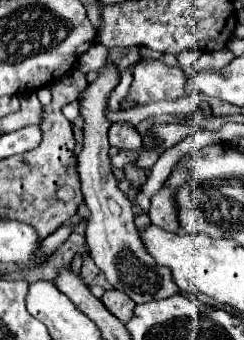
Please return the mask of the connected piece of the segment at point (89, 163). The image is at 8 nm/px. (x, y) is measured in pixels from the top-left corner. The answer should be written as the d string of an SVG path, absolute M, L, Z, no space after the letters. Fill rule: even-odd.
M105 64L101 70L101 76L89 84L85 90L85 98L81 100L81 116L85 118L85 146L79 154L79 180L81 180L81 192L83 192L83 204L89 208L89 216L85 220L85 236L87 246L91 252L91 258L95 260L97 268L105 274L107 282L115 288L125 292L135 304L145 304L149 300L169 298L179 292L177 284L171 278L169 268L159 268L155 260L145 252L141 240L137 238L137 230L133 224L135 212L129 202L129 198L117 188L117 178L111 174L109 164L109 142L107 142L107 130L109 122L105 118L107 98L111 90L119 82L119 70L113 64ZM147 266L147 272L145 272Z

